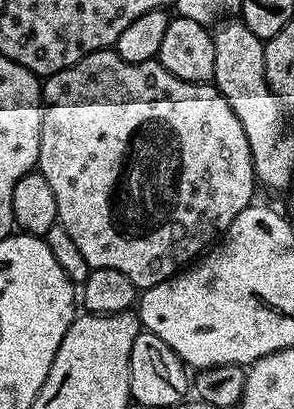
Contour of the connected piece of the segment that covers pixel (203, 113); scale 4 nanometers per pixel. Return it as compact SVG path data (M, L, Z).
M106 49L85 55L75 65L48 76L41 88L41 97L43 125L39 133L36 170L40 171L43 177L47 177L47 185L51 185L51 193L55 193L59 226L67 229L71 241L75 241L79 253L83 253L83 261L87 261L90 269L119 269L119 273L127 273L127 277L131 277L131 281L139 289L159 285L164 279L173 278L186 265L192 264L214 240L224 236L231 221L235 221L235 217L239 217L239 213L243 213L243 209L247 209L254 202L253 187L255 188L257 183L257 174L253 171L247 133L243 133L243 125L239 125L235 109L231 109L227 97L223 97L223 93L217 90L216 86L209 83L188 83L167 73L161 63L152 59L132 63L123 61L123 57L119 57L116 50Z

